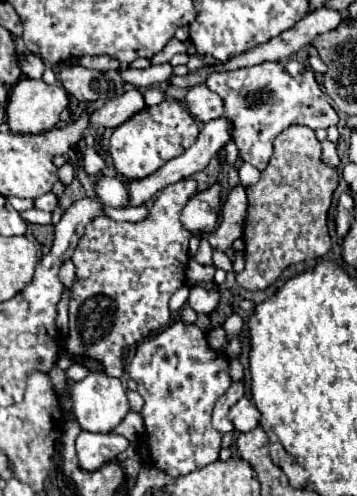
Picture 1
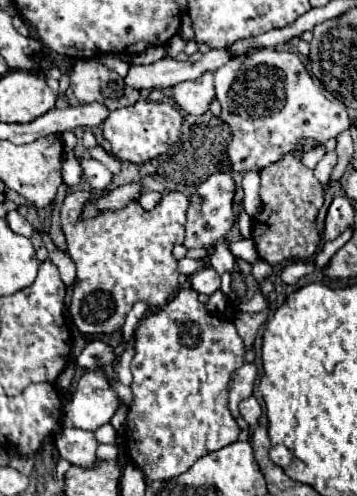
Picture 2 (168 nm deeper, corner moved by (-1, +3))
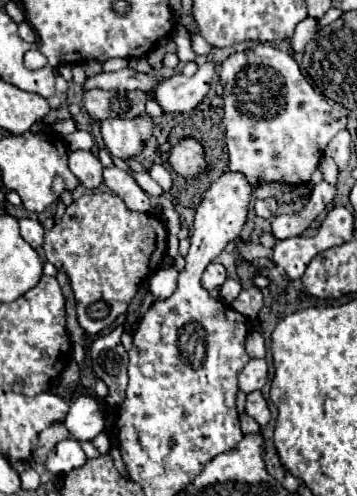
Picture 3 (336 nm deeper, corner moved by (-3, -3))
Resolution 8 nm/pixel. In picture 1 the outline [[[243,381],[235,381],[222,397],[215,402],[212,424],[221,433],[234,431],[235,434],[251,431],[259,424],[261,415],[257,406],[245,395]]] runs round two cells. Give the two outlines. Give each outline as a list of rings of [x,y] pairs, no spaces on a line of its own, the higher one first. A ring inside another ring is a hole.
[[[235,381],[222,397],[215,402],[214,409],[212,411],[212,424],[215,429],[219,430],[221,433],[228,433],[229,431],[234,431],[234,425],[228,419],[228,413],[237,403],[238,399],[241,399],[245,395],[245,387],[243,386],[243,381]]]
[[[243,396],[237,400],[237,403],[231,407],[228,413],[228,419],[234,425],[235,434],[246,433],[251,431],[259,424],[261,415],[257,406],[254,405],[252,400]]]

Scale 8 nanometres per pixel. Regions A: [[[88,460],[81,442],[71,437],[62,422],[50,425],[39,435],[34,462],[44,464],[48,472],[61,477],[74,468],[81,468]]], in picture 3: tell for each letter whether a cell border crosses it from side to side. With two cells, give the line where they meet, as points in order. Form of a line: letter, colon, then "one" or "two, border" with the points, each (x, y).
A: two, border (70, 437), (62, 439), (46, 455), (44, 463)

